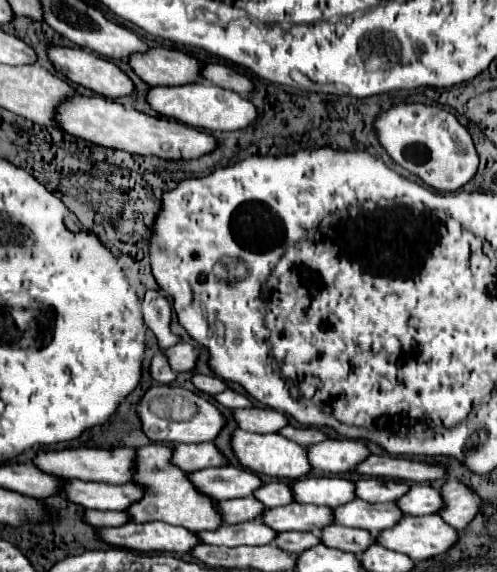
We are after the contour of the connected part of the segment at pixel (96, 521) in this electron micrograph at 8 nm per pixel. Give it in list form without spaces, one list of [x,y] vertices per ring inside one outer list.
[[[84,510],[82,520],[86,524],[92,524],[94,528],[104,528],[104,526],[120,526],[128,522],[126,512],[102,512],[102,510]]]

